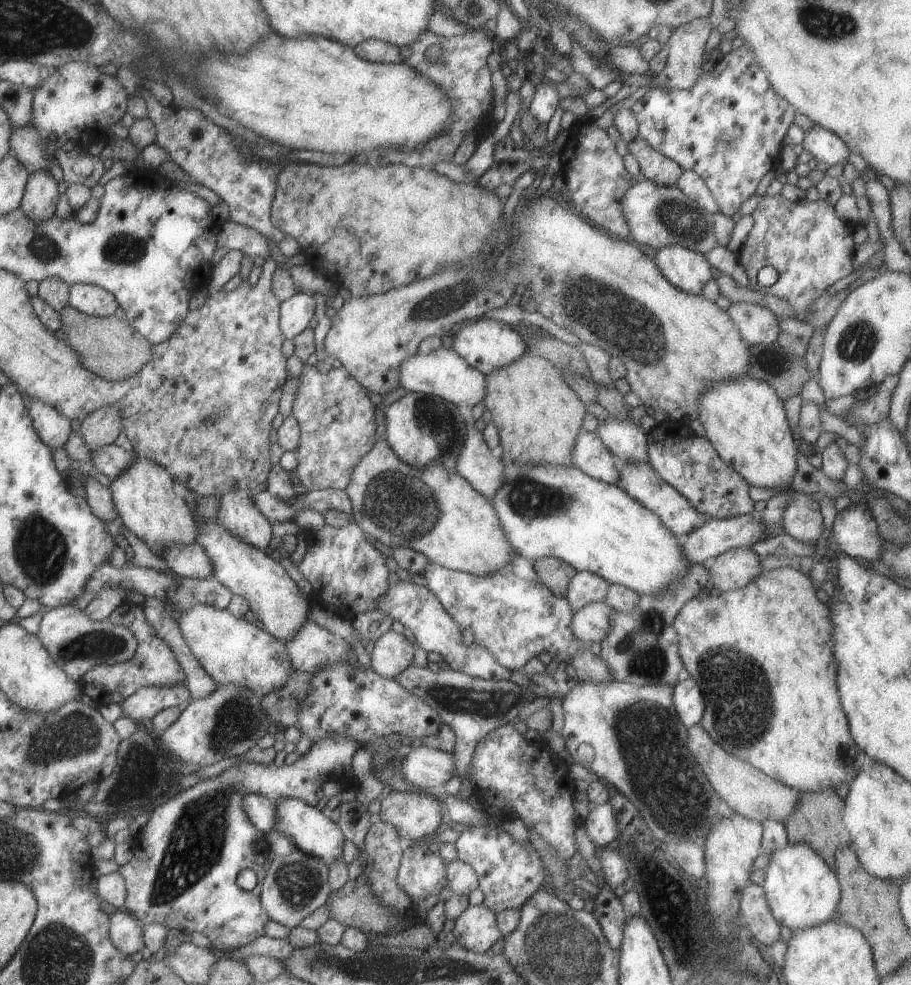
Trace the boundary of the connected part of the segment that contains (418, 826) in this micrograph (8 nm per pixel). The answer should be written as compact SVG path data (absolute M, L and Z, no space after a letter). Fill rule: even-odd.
M391 791L380 800L380 809L377 818L382 823L390 824L398 834L398 837L409 839L411 842L428 836L432 832L441 830L440 822L444 822L441 812L439 812L440 800L431 796L427 792L421 793L398 793Z

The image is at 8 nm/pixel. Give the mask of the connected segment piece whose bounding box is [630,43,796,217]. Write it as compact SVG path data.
M749 45L723 55L711 71L701 71L697 82L687 89L649 89L630 108L637 121L638 135L656 151L676 162L683 171L693 171L708 186L719 212L731 216L755 192L761 177L779 162L781 140L793 122L796 111L769 84Z

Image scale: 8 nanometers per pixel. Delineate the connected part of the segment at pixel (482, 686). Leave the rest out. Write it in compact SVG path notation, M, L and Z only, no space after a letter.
M411 664L394 680L407 692L414 694L431 707L440 720L455 733L456 745L451 753L453 753L460 778L465 776L465 772L470 772L468 768L472 761L474 746L493 729L511 723L519 714L519 709L529 700L527 691L510 680L486 681L470 677L461 671L452 671L444 666L433 672L427 666L419 667Z

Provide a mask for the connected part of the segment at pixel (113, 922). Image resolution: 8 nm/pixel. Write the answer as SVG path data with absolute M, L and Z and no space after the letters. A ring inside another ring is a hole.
M121 909L110 916L108 937L114 947L128 957L143 950L142 927L140 922Z

